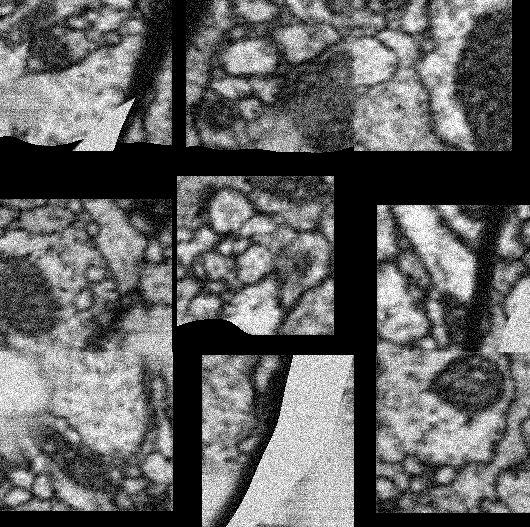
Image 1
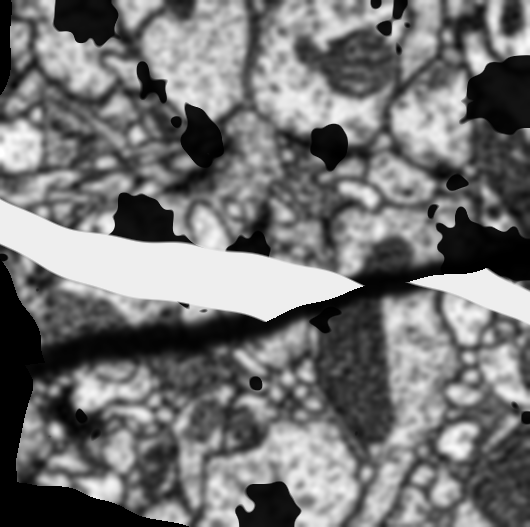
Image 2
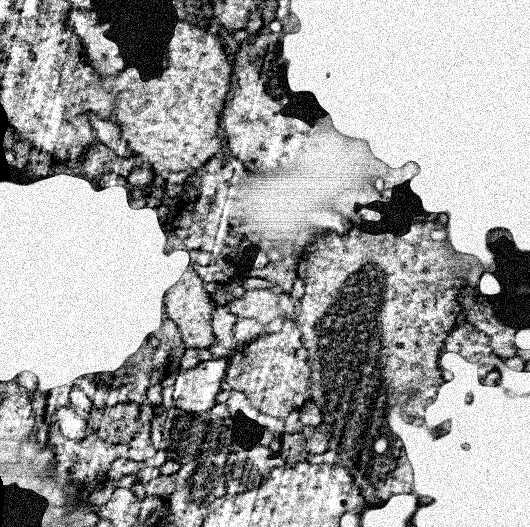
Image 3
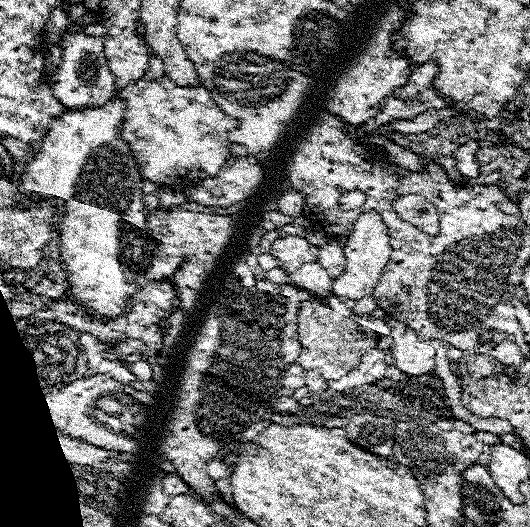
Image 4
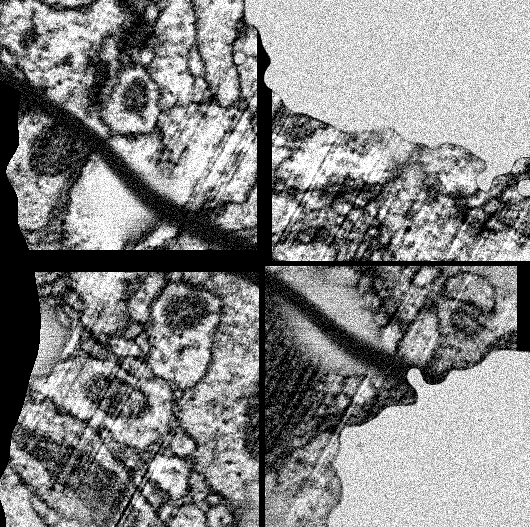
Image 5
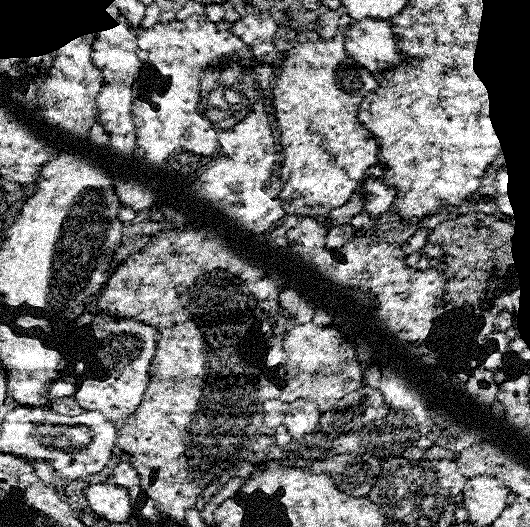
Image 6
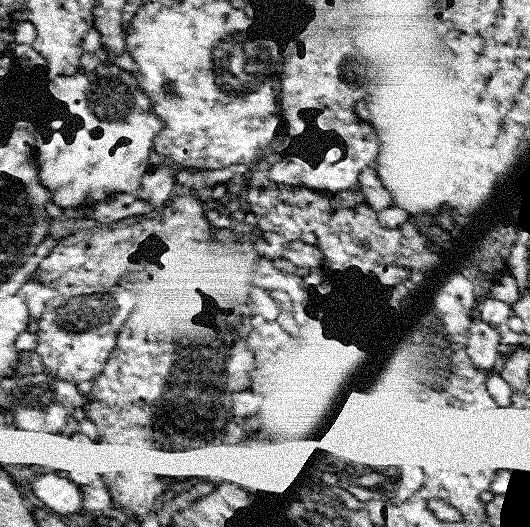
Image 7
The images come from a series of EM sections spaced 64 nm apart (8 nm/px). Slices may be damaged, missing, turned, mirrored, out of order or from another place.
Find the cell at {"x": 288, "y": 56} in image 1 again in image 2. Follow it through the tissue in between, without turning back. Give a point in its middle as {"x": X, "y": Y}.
{"x": 505, "y": 426}

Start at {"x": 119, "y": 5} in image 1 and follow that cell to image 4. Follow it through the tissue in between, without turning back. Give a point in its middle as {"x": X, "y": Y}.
{"x": 295, "y": 379}

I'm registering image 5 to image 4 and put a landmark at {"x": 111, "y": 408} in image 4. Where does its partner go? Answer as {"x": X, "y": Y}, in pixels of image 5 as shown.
{"x": 98, "y": 388}

